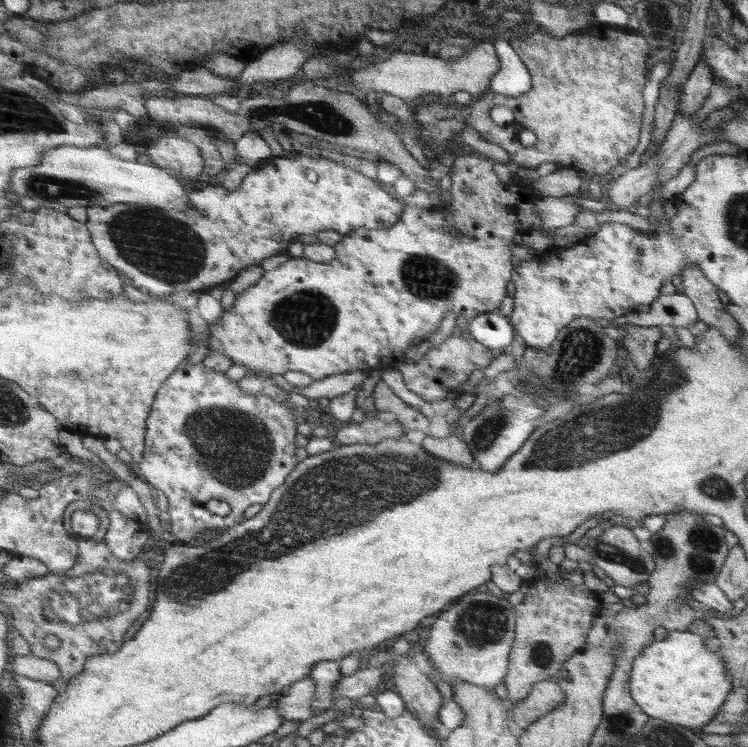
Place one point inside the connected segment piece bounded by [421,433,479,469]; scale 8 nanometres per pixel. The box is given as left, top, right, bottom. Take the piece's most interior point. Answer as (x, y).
(452, 448)

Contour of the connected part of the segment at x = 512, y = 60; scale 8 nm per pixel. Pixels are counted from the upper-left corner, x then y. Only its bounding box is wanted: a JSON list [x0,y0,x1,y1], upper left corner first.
[490,39,531,97]

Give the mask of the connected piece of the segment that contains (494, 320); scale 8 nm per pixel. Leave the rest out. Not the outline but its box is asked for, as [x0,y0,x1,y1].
[468,311,514,350]

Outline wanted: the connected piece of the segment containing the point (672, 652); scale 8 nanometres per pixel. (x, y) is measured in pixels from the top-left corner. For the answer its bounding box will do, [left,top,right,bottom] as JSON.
[631,630,731,731]

